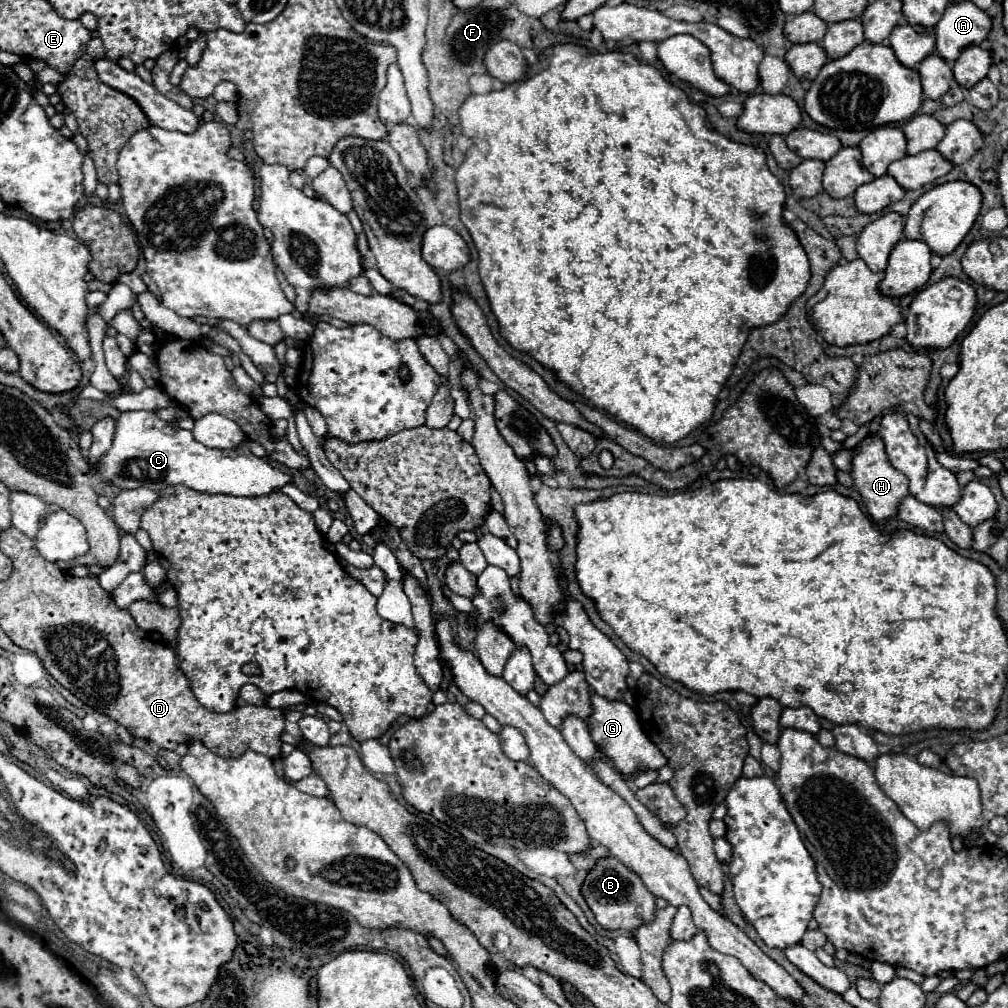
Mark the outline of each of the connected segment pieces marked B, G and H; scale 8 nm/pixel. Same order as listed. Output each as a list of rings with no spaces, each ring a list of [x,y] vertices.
[[[613,856],[603,858],[597,862],[597,866],[589,872],[583,884],[583,896],[593,910],[597,922],[607,928],[625,928],[625,930],[635,930],[641,922],[651,922],[653,912],[655,912],[655,896],[643,886],[639,876],[631,872],[627,866],[619,864]]]
[[[591,694],[591,714],[585,718],[587,730],[591,734],[593,744],[599,748],[599,752],[609,758],[613,768],[623,776],[639,776],[643,772],[659,770],[667,764],[663,760],[663,754],[651,744],[647,734],[643,732],[639,724],[637,712],[623,700],[609,700],[599,694]]]
[[[867,434],[851,452],[853,452],[851,476],[855,482],[855,490],[861,494],[871,518],[877,522],[885,522],[887,518],[897,514],[899,500],[909,494],[909,486],[907,486],[909,480],[889,464],[883,448],[883,440],[879,438],[879,434]]]

